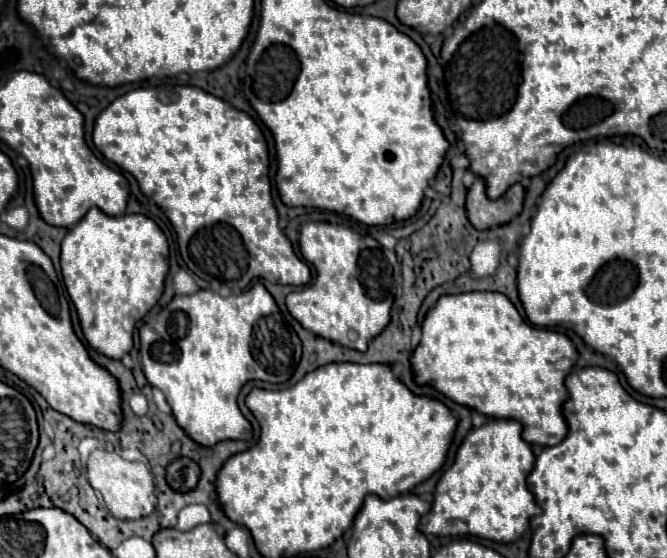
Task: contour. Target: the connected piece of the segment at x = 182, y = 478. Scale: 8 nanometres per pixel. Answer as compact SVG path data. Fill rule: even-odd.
M175 458L167 470L167 484L171 490L179 490L179 492L189 492L189 490L195 490L197 488L197 482L201 478L201 468L195 460L191 458Z

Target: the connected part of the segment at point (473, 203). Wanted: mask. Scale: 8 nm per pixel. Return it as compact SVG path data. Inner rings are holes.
M477 178L467 194L467 216L477 230L507 224L523 208L525 188L521 184L511 186L501 198L491 200L485 192L485 180Z

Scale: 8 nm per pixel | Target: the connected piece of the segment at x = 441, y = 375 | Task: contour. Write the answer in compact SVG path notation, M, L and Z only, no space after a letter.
M465 292L441 296L427 312L421 332L421 342L411 356L417 384L433 384L447 398L485 416L519 420L525 428L523 438L529 444L555 446L567 436L567 422L561 412L563 402L569 398L565 378L579 358L569 336L527 324L513 302L501 292Z

